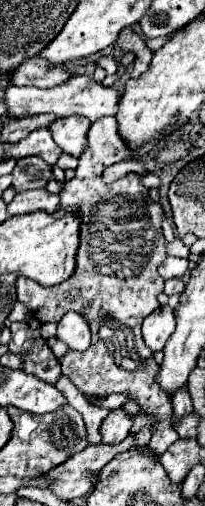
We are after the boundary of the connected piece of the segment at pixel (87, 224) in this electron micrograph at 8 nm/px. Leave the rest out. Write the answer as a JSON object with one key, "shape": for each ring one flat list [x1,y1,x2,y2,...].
{"shape":[[115,117,97,119,97,123,91,125,89,147,79,159,75,176,65,183,59,195,63,209,75,207,81,211,77,271,71,279,65,281,65,285,61,283,55,287,41,287,37,281,27,277,17,279,17,299,33,311,39,323,59,321,67,311,81,311,89,319,93,345,83,353,67,353,67,361,61,361,63,375,67,375,85,397,101,399,111,393,135,395,137,403,143,405,143,411,157,423,157,435,153,435,153,443,149,443,157,455,179,439,173,427,169,427,169,417,173,415,171,395,159,387,159,365,153,359,153,351,141,337,141,323,151,311,159,307,157,295,163,291,165,283,157,273,157,267,167,257,167,253,165,247,153,247,153,243,165,243,161,233,163,209,159,203,151,201,149,189,141,183,141,179,119,179,107,185,101,177,108,166,129,158,142,157,159,141,171,137,187,123,189,121,173,119,167,127,161,129,155,141,132,151,127,141,119,135]]}

